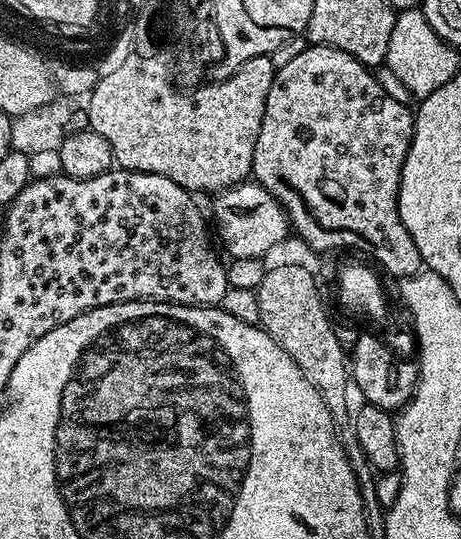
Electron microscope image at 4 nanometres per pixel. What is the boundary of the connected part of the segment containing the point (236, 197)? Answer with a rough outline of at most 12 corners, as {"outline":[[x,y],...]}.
{"outline":[[256,181],[220,192],[213,219],[234,259],[268,256],[291,235]]}

